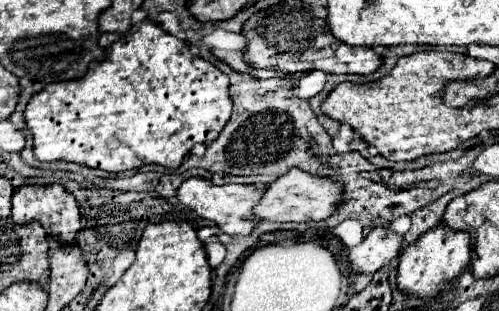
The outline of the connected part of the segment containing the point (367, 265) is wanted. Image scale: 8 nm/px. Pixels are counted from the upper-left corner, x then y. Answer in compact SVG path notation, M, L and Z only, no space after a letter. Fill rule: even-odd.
M374 227L368 237L350 249L348 261L356 273L372 275L382 269L384 263L400 255L402 235L390 233L386 227Z

